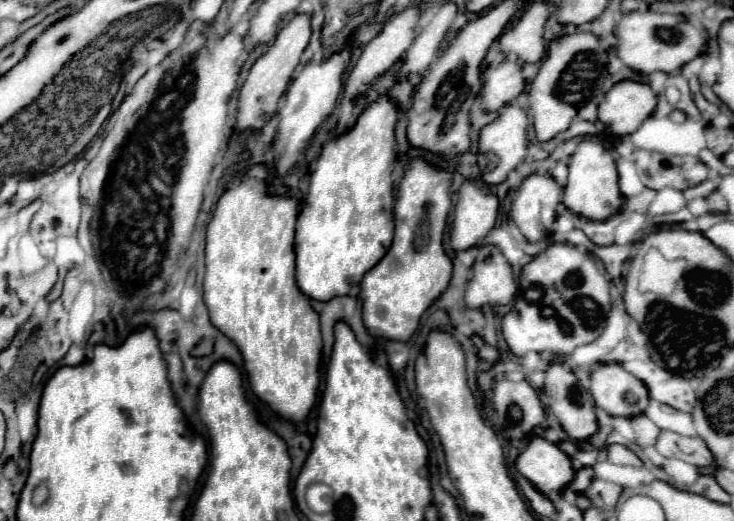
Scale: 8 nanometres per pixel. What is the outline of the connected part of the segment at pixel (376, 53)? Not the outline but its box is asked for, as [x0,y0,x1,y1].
[337,1,425,133]

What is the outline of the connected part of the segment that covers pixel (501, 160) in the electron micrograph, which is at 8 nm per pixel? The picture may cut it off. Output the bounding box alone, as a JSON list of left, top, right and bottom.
[479,105,527,185]

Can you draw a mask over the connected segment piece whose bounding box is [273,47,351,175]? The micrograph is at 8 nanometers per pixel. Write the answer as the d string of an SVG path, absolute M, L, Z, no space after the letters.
M343 47L331 53L327 59L309 61L297 69L295 79L291 81L287 89L287 103L279 115L281 119L279 119L279 127L275 135L275 163L273 165L279 175L289 171L297 163L299 153L305 149L305 143L309 141L309 137L323 123L323 119L331 115L335 101L339 93L343 91L343 71L347 69L349 59L351 59L351 47Z

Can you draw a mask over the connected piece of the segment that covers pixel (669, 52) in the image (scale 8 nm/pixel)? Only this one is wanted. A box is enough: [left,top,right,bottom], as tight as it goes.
[617,11,707,73]

